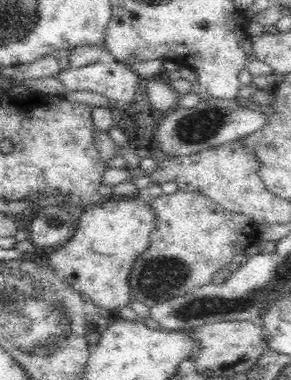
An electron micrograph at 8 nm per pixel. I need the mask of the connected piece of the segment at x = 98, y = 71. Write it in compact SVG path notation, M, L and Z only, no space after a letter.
M111 59L105 63L99 61L79 68L69 66L65 70L61 70L59 74L55 74L55 77L59 77L63 81L65 89L69 92L73 90L97 92L97 94L106 96L111 102L115 103L115 106L120 106L120 108L126 110L127 113L128 108L135 104L134 98L141 85L141 77L131 69L130 64Z

